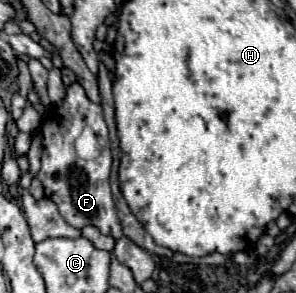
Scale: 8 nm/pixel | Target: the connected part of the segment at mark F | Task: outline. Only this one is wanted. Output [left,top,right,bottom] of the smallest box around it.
[37,82,123,240]

